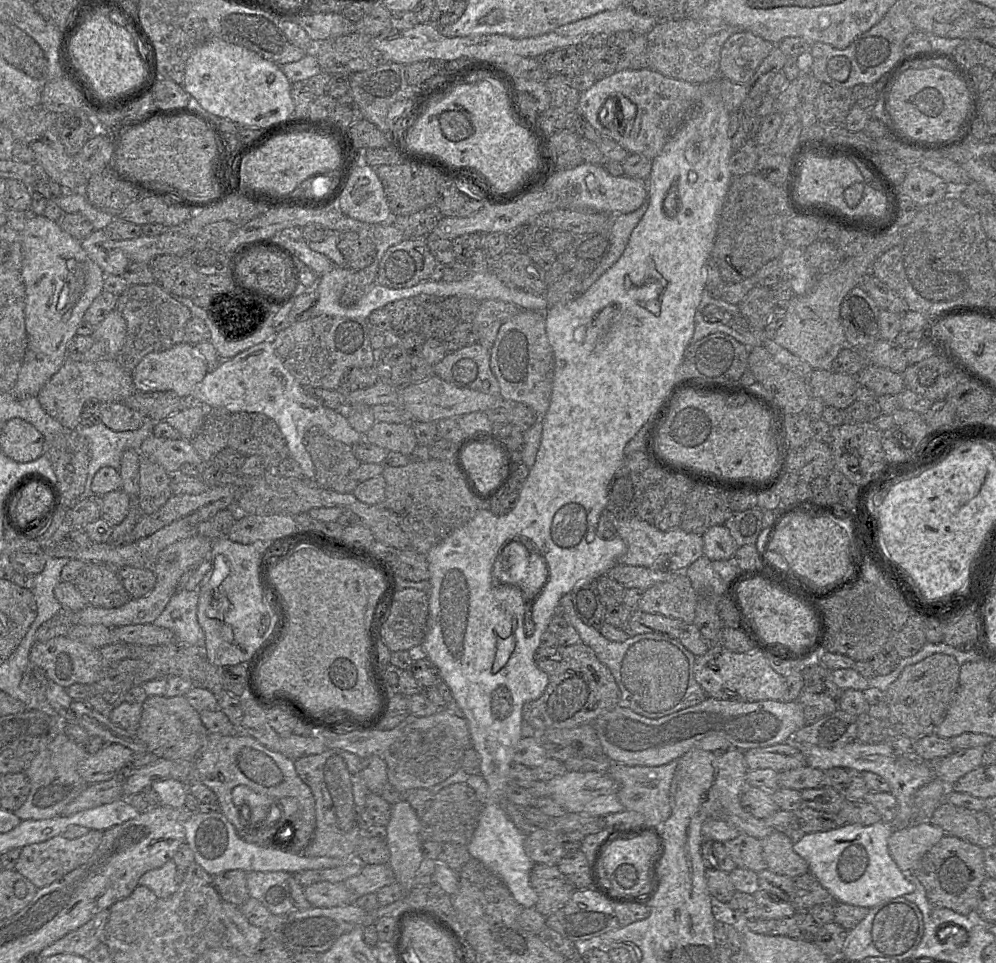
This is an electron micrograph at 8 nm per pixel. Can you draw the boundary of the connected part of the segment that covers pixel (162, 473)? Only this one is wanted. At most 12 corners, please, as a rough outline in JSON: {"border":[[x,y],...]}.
{"border":[[141,459],[136,505],[152,514],[172,496],[171,474]]}

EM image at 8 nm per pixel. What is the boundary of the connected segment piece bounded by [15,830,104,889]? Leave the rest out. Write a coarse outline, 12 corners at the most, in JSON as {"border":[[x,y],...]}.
{"border":[[102,831],[21,849],[15,870],[38,889],[88,862]]}

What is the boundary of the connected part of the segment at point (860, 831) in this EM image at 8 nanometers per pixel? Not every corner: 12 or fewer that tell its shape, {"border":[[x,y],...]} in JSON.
{"border":[[843,824],[793,841],[835,902],[912,893],[892,826]]}

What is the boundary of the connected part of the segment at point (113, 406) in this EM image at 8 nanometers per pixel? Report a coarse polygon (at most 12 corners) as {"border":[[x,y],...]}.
{"border":[[101,402],[100,418],[116,432],[134,431],[140,413],[116,402]]}

